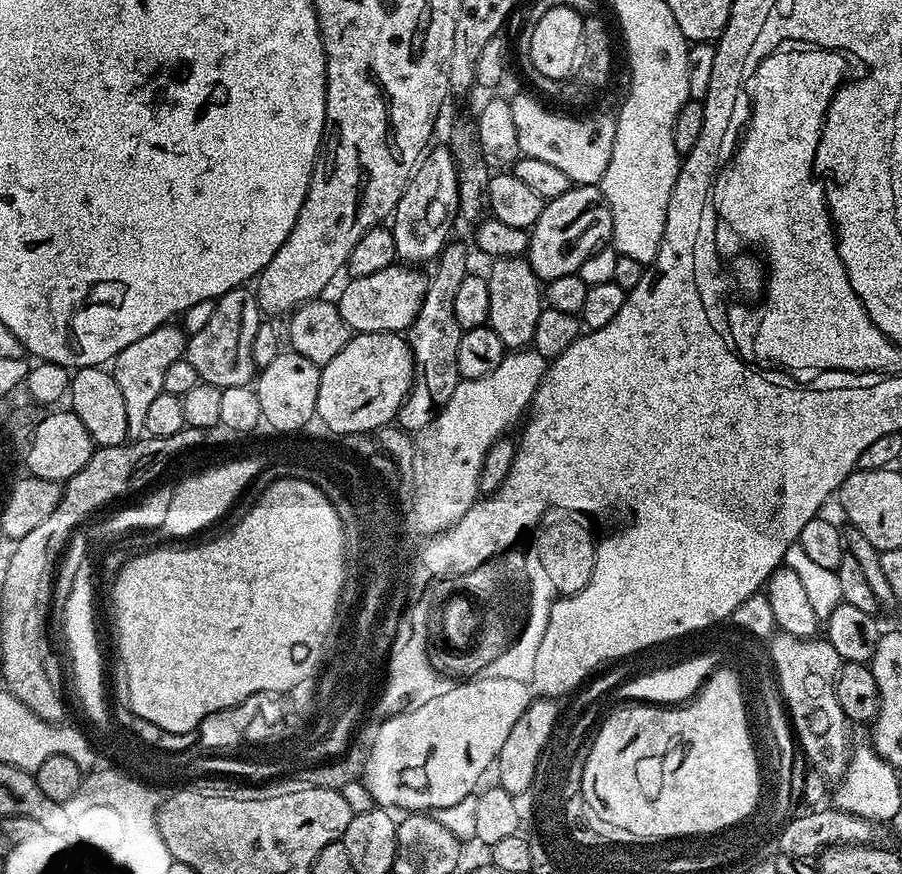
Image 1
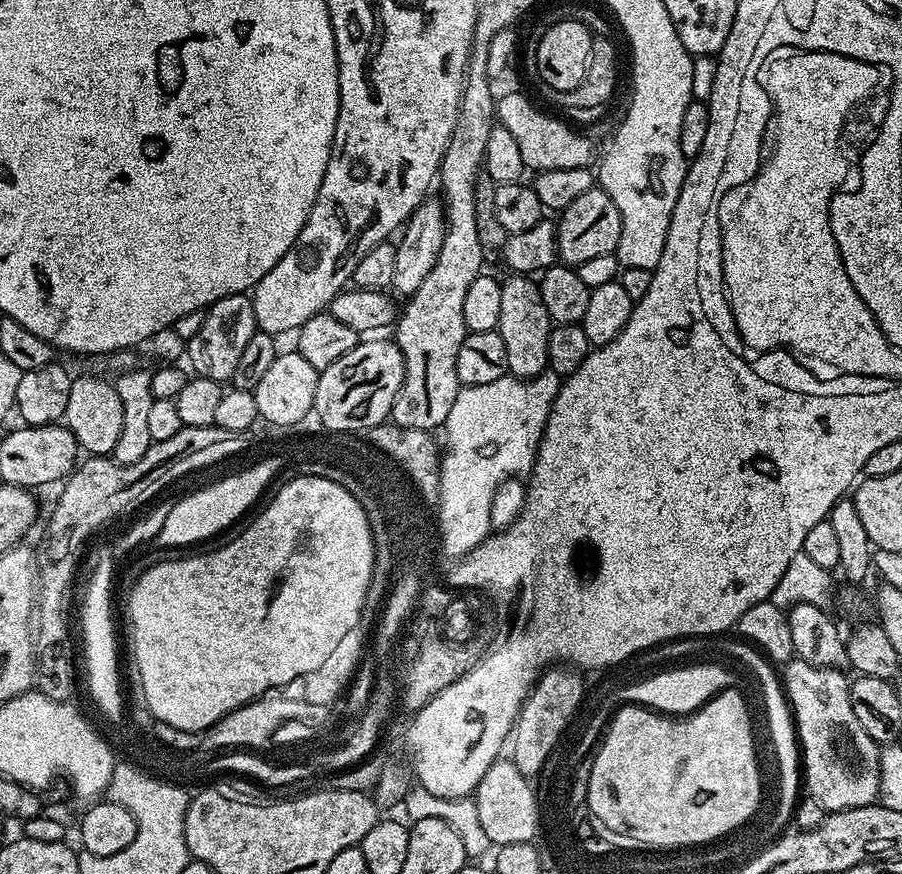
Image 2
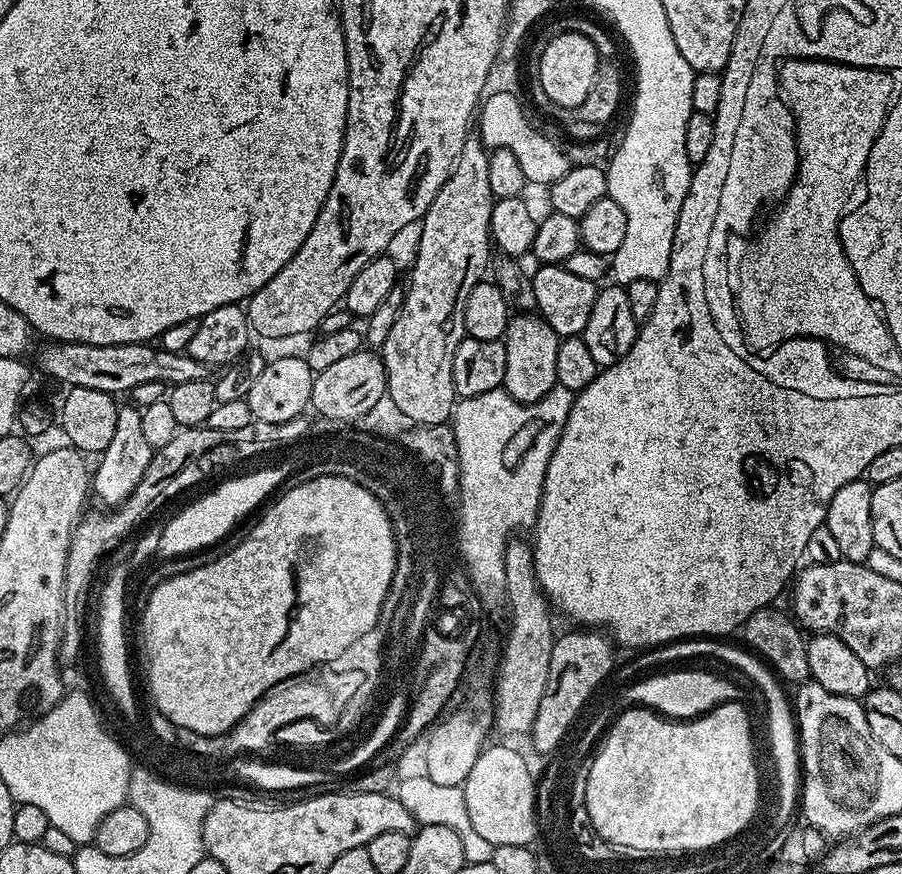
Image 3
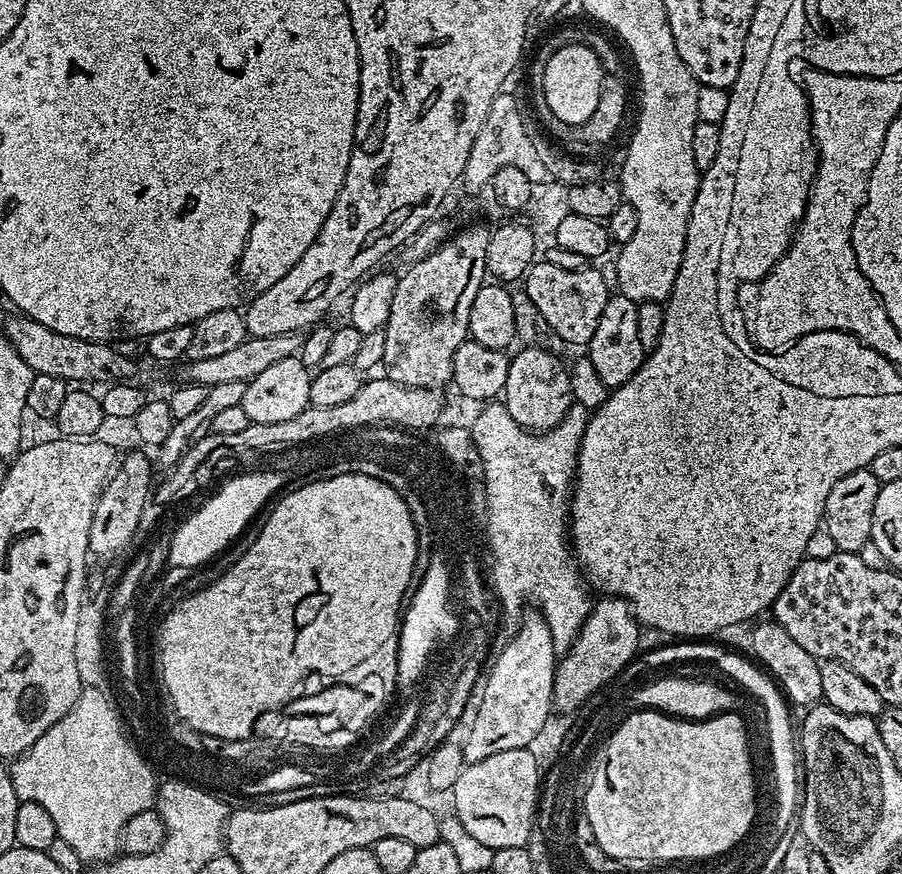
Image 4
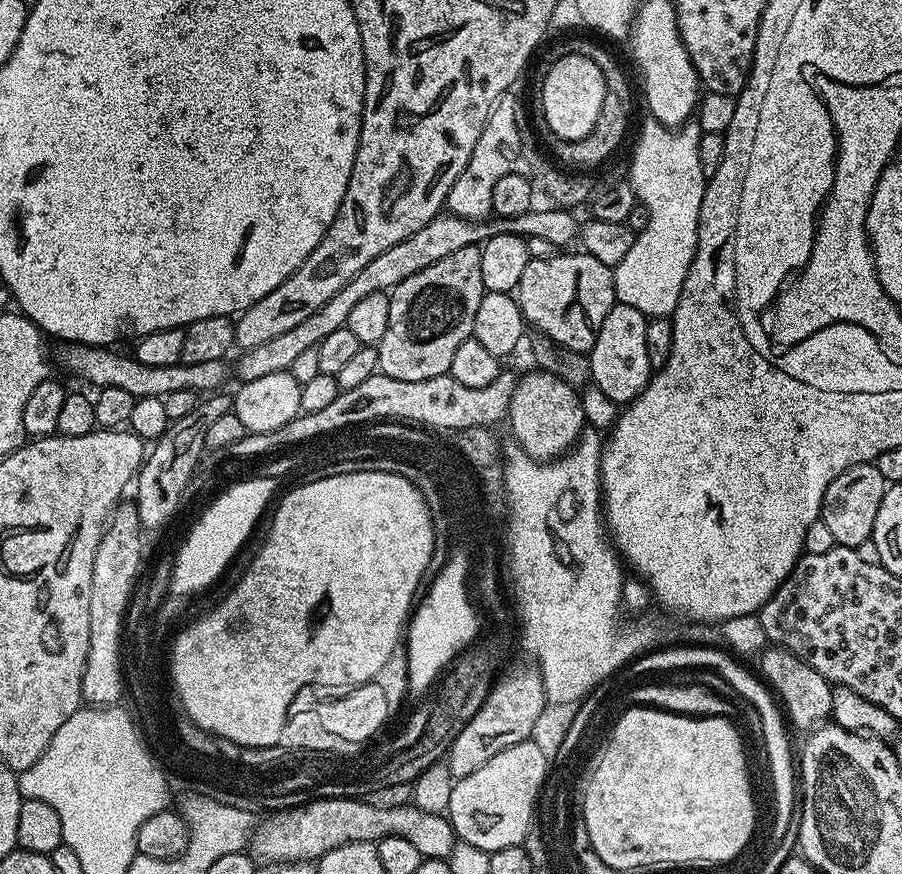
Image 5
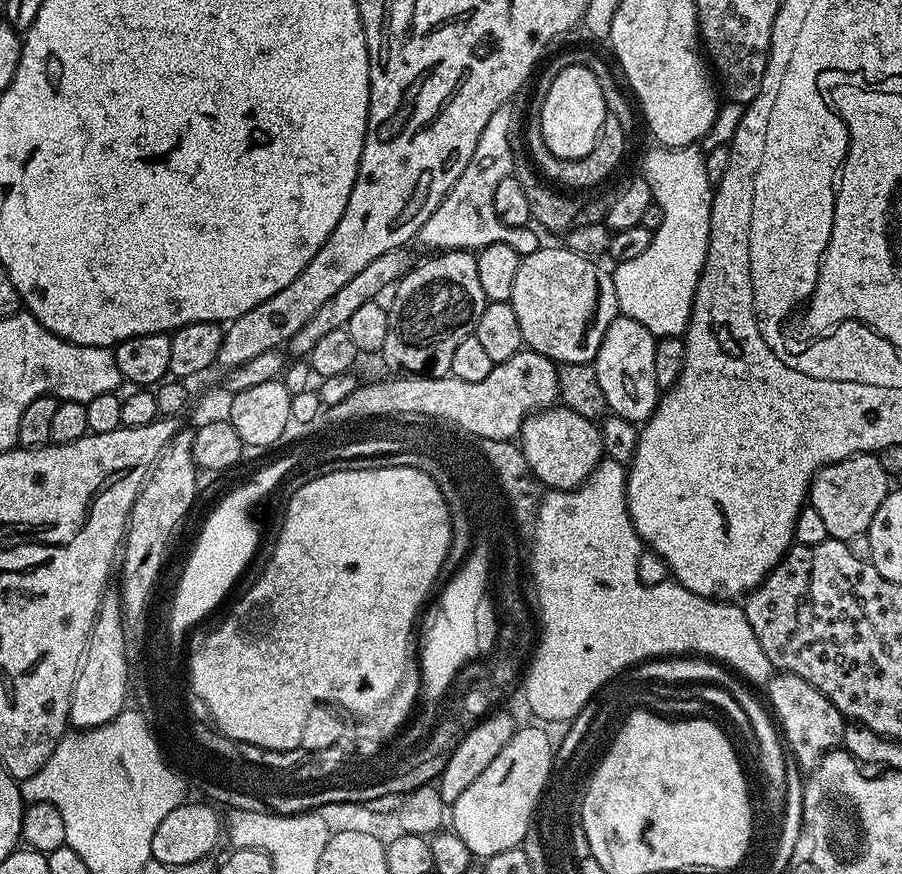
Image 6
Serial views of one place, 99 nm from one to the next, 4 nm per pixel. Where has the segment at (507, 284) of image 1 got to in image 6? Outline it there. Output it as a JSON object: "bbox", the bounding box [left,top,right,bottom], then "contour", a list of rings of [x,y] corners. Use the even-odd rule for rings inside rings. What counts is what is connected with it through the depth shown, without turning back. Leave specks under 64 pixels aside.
{"bbox":[518,406,604,490],"contour":[[[553,406],[537,410],[526,417],[520,428],[518,447],[528,463],[528,470],[545,489],[571,490],[579,488],[587,480],[589,474],[596,469],[604,456],[604,443],[600,437],[597,421],[582,418],[582,414],[574,414],[574,410],[563,406]]]}

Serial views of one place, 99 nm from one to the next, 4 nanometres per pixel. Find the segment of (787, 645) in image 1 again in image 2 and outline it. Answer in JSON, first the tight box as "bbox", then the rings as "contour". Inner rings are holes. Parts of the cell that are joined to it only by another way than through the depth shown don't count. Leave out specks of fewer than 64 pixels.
{"bbox":[782,658,878,813],"contour":[[[793,658],[783,665],[784,676],[782,672],[782,687],[787,695],[787,701],[791,707],[791,713],[795,721],[795,730],[798,733],[798,744],[802,749],[802,780],[806,785],[808,783],[807,795],[811,799],[817,800],[821,809],[825,813],[844,811],[852,807],[864,807],[867,804],[875,804],[878,800],[878,745],[875,740],[870,738],[870,734],[866,734],[866,730],[862,730],[862,722],[858,722],[858,717],[854,714],[854,706],[850,706],[850,687],[849,677],[844,677],[845,673],[838,668],[819,668],[813,664],[807,664],[804,660]]]}

